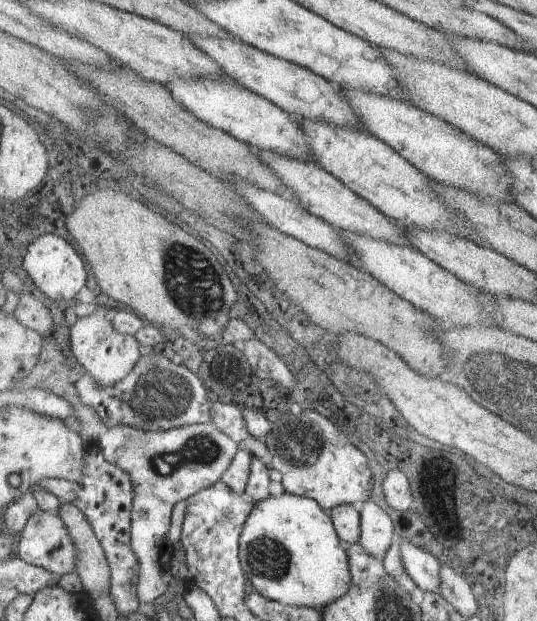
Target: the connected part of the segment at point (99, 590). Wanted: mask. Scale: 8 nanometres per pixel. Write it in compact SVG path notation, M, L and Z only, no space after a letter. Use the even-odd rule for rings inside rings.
M62 502L60 508L55 513L66 524L67 530L70 532L70 537L78 550L79 558L77 560L76 573L83 584L83 593L88 595L92 600L98 598L98 596L102 596L102 594L110 595L111 569L103 545L98 539L86 514L78 506L66 502Z

